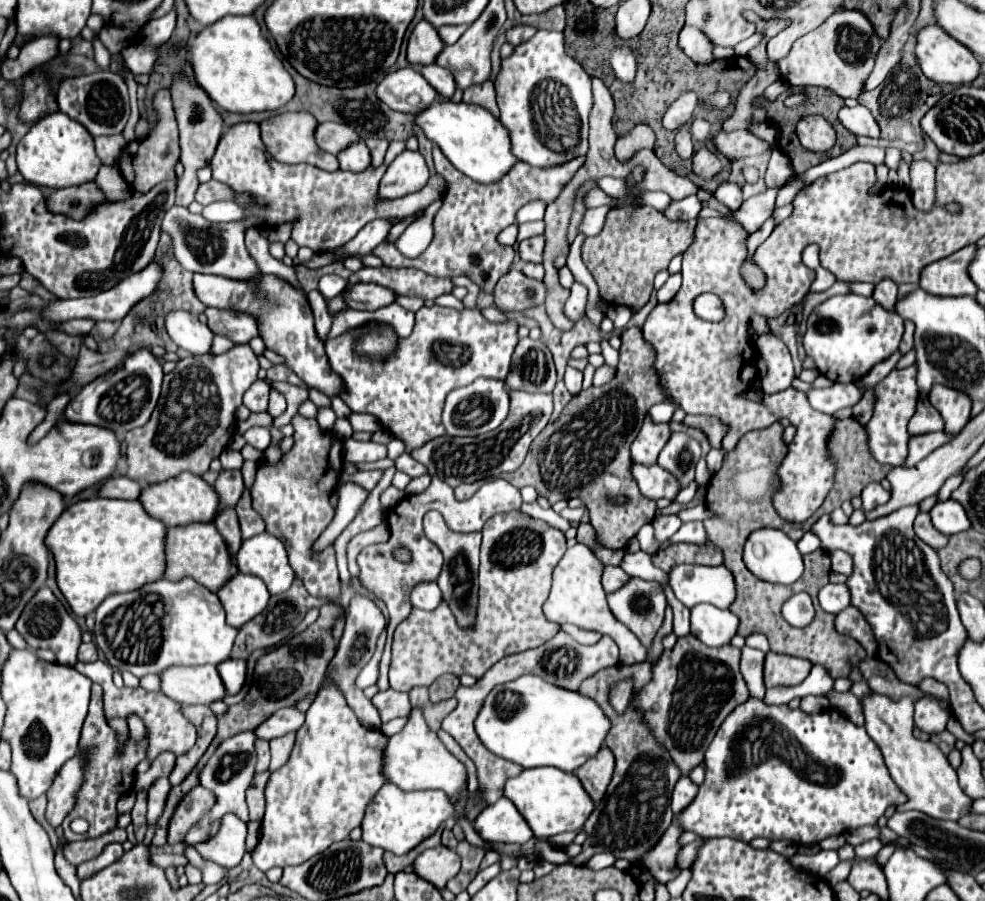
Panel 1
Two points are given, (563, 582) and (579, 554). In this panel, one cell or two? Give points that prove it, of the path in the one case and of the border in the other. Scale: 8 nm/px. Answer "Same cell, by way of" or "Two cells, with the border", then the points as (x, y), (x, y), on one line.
Same cell, by way of (574, 568)

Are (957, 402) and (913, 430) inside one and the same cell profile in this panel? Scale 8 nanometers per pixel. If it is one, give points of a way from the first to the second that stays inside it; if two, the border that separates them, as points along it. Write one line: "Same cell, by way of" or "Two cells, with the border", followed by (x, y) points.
Two cells, with the border (927, 393), (928, 398), (932, 403), (932, 406), (936, 410), (938, 410), (940, 416), (942, 416), (942, 418), (944, 419), (943, 431)

